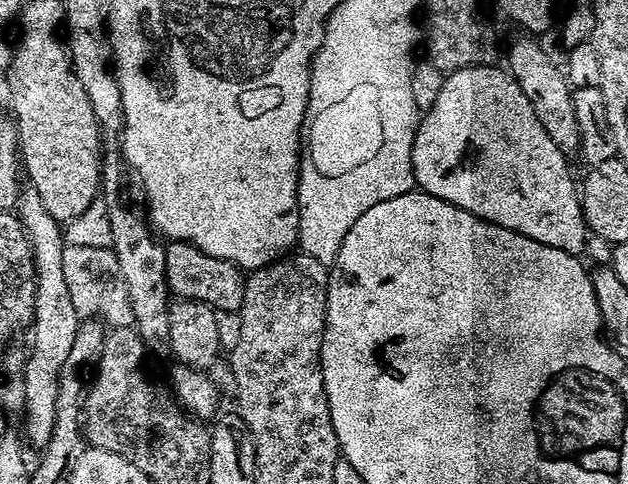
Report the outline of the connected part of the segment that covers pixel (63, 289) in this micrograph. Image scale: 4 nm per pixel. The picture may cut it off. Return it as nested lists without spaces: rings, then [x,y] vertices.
[[[30,188],[24,189],[22,191],[21,197],[19,199],[19,204],[18,204],[18,207],[17,207],[17,217],[19,219],[20,224],[23,225],[23,231],[27,233],[27,238],[31,242],[31,247],[33,248],[33,256],[35,257],[35,316],[34,316],[34,319],[33,319],[33,327],[35,326],[35,339],[33,339],[32,342],[31,342],[31,350],[29,349],[29,353],[27,354],[27,362],[23,366],[23,383],[25,384],[25,400],[27,401],[27,403],[24,404],[23,409],[21,411],[21,417],[23,417],[23,430],[24,430],[24,431],[22,430],[22,433],[25,435],[25,438],[26,438],[25,433],[27,433],[27,438],[28,439],[26,438],[26,441],[28,443],[30,443],[29,441],[31,441],[32,444],[36,446],[36,448],[42,448],[42,447],[45,447],[45,446],[47,446],[49,444],[49,438],[51,436],[53,436],[53,424],[57,420],[57,388],[59,387],[59,371],[63,369],[63,365],[65,365],[66,362],[69,360],[69,348],[73,348],[73,340],[77,340],[77,332],[79,331],[79,328],[80,328],[80,325],[81,325],[81,320],[77,316],[77,308],[73,308],[73,299],[71,299],[69,297],[69,288],[65,284],[65,272],[61,272],[61,256],[63,255],[63,248],[64,248],[64,245],[65,245],[65,239],[63,239],[62,232],[59,231],[59,230],[62,230],[61,226],[60,226],[60,223],[55,222],[53,220],[53,216],[49,216],[49,212],[46,210],[45,203],[41,200],[41,196],[37,196],[37,192],[35,190],[33,190],[33,189],[30,189]]]

